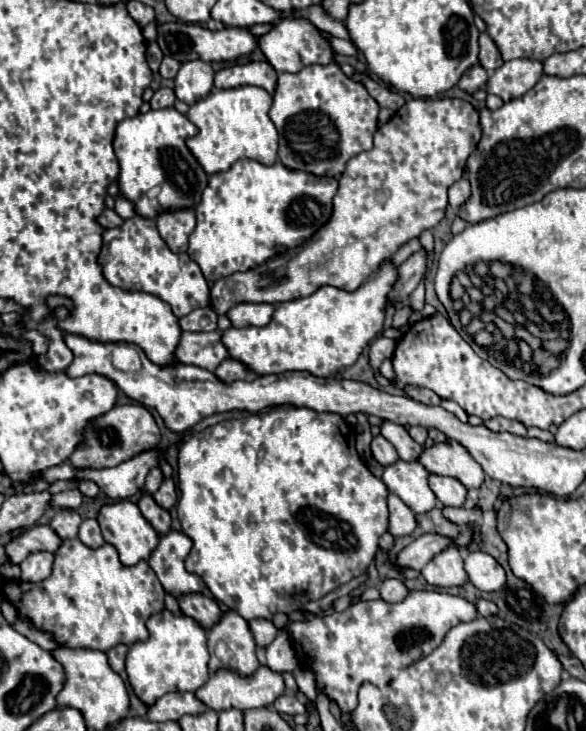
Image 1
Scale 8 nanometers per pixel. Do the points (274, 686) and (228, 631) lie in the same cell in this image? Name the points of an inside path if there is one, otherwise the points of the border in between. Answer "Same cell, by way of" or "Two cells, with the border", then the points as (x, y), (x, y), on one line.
Two cells, with the border (211, 673), (225, 666), (227, 669), (233, 670), (243, 677), (250, 677), (258, 671), (262, 664)

